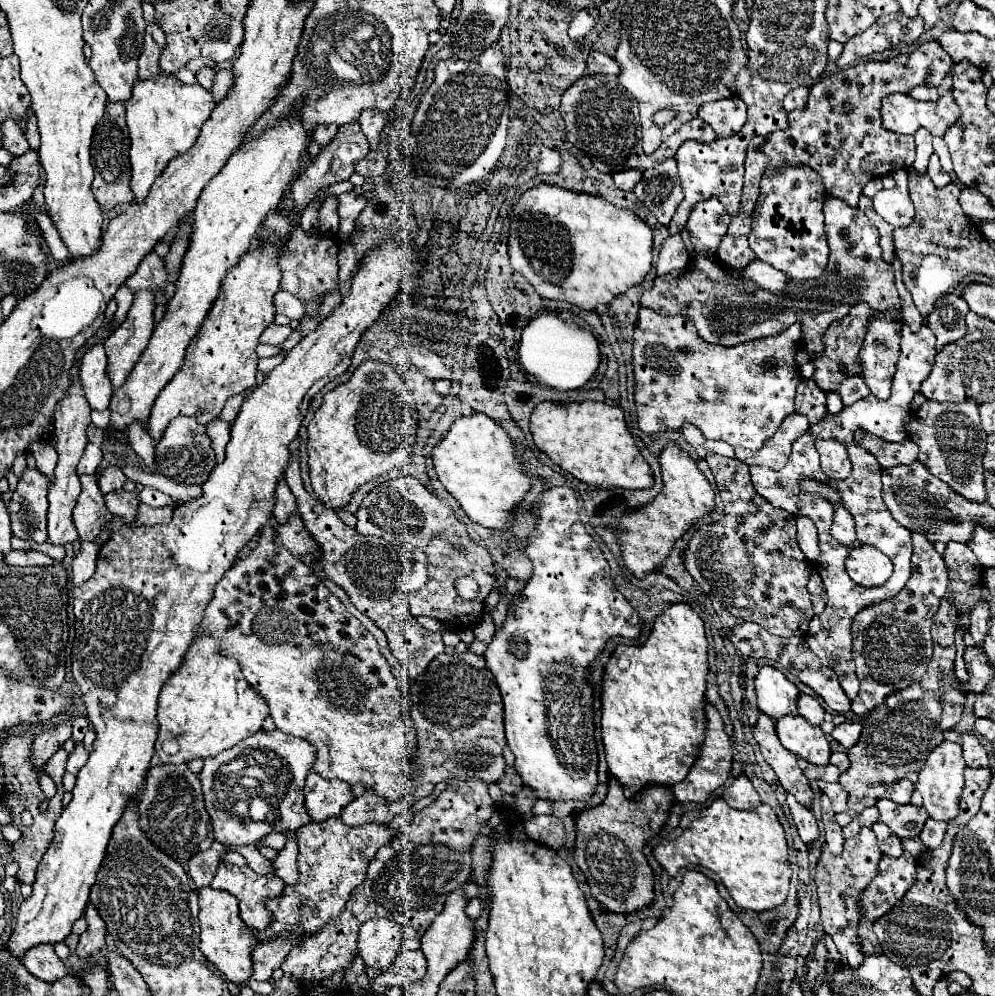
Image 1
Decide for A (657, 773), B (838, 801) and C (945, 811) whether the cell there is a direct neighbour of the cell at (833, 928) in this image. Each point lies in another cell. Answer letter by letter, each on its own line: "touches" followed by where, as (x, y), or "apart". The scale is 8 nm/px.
A: apart
B: apart
C: apart

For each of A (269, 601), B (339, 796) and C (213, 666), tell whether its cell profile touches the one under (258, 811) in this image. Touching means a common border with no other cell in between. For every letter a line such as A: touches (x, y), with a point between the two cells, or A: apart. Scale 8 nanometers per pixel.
A: touches (304, 740)
B: touches (303, 797)
C: touches (232, 746)

